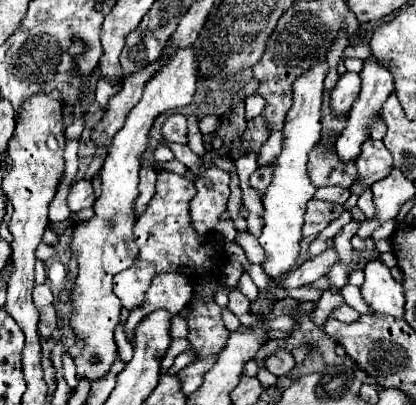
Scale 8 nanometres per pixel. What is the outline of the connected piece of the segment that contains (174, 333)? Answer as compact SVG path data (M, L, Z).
M181 312L171 319L170 335L175 338L186 338L188 334L187 321L183 318Z

